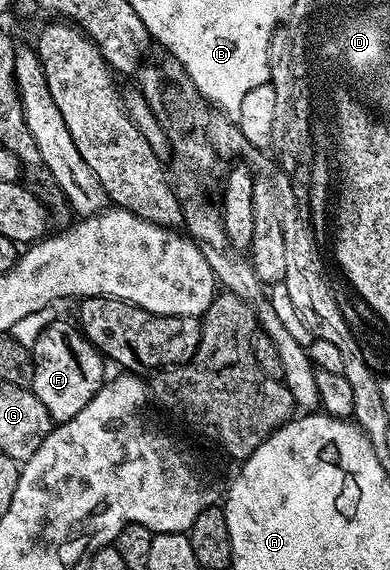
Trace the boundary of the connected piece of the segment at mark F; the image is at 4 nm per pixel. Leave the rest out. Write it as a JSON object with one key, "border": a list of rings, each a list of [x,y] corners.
{"border":[[[55,318],[36,338],[32,355],[34,357],[34,382],[32,391],[40,402],[44,402],[44,410],[48,410],[51,421],[61,422],[70,420],[92,398],[104,383],[102,376],[102,364],[104,357],[98,349],[90,345],[89,340],[82,335],[81,331],[73,323],[65,324],[61,318]]]}

